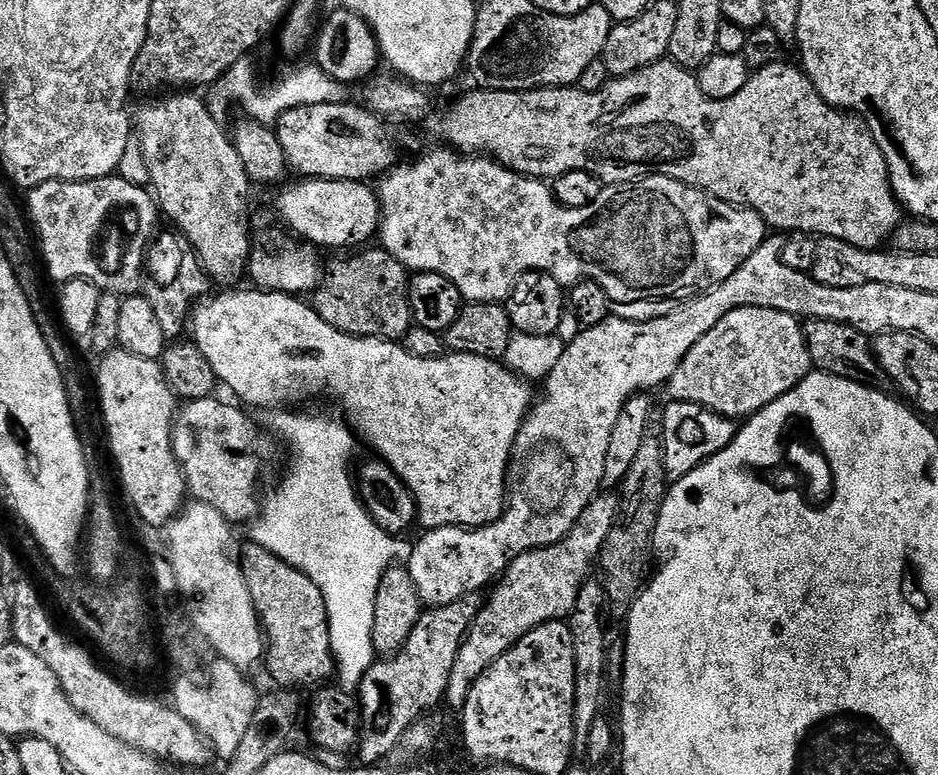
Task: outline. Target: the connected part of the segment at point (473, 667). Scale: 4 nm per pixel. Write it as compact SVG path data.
M616 494L595 496L586 506L586 510L582 510L582 518L578 518L566 538L556 544L522 554L495 581L494 587L487 593L480 613L468 629L464 644L458 650L458 658L454 658L446 704L456 710L463 709L478 678L491 664L498 662L498 658L502 658L506 650L510 650L523 636L530 634L530 630L552 620L567 621L571 616L578 602L578 594L589 579L588 571L599 561L606 538L610 538L610 530L620 516L621 497L612 495Z

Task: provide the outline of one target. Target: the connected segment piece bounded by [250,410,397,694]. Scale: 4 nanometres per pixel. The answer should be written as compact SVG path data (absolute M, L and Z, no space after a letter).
M280 410L275 413L272 428L288 443L292 451L292 461L288 464L288 473L280 480L276 492L263 497L258 508L258 515L251 521L251 543L262 546L286 562L294 566L318 590L322 590L322 598L328 611L328 633L332 643L332 656L336 660L334 673L335 683L343 692L359 693L362 678L371 670L378 657L374 650L374 598L378 594L378 586L384 573L393 567L396 556L397 541L385 534L377 526L374 518L360 501L354 483L354 464L352 455L356 452L357 437L353 429L343 419L335 420L332 416L299 416L296 410Z

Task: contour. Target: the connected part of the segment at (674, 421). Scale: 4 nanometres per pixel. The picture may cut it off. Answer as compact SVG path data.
M672 402L669 405L664 412L664 440L662 439L664 470L669 477L688 478L697 471L695 468L703 460L711 461L714 454L730 446L730 442L737 434L738 424L735 419L719 416L717 412L697 404Z

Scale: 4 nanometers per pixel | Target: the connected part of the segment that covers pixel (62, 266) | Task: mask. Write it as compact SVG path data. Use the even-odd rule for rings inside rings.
M113 174L103 180L51 180L31 189L27 196L26 216L34 229L39 255L40 252L44 255L48 276L57 280L57 285L66 285L71 280L88 280L97 288L121 298L141 291L146 277L146 248L136 240L124 240L124 232L134 231L136 224L156 224L162 220L157 201L147 187L131 184L119 174Z

